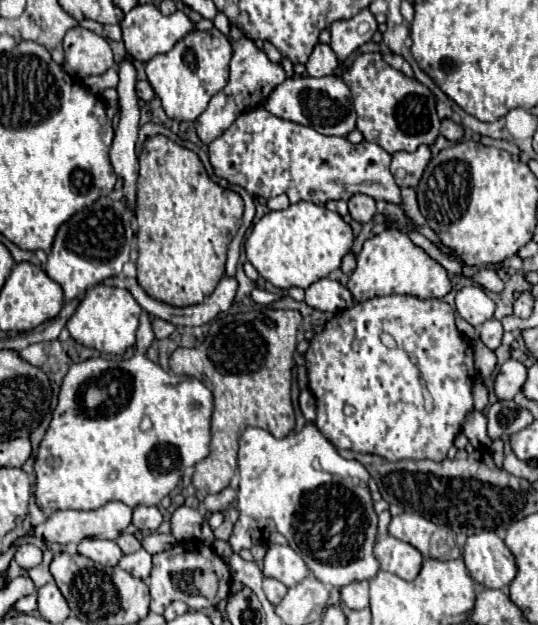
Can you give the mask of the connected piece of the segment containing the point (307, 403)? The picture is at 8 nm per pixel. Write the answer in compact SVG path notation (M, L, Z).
M300 392L300 410L302 416L306 418L306 422L314 422L316 420L316 400L312 396L312 392Z

